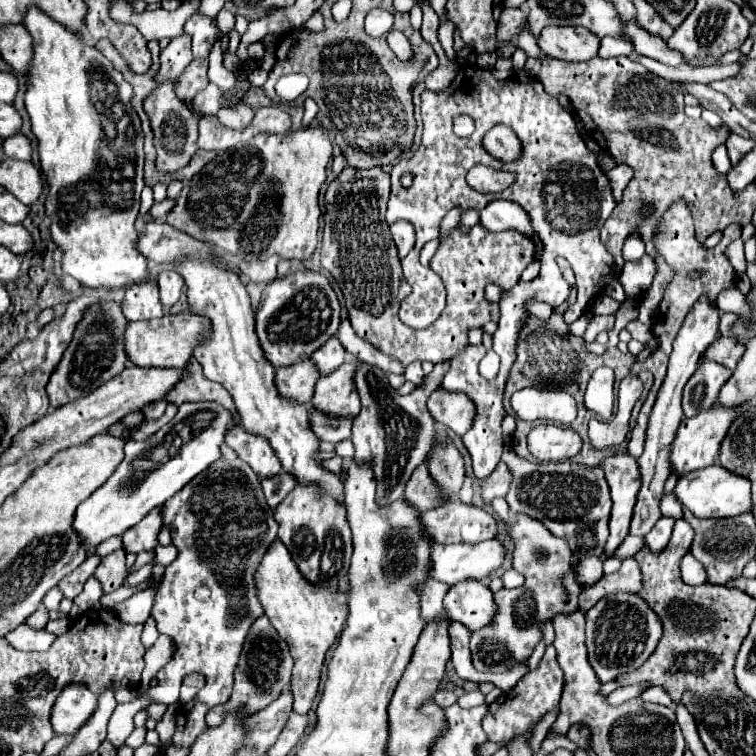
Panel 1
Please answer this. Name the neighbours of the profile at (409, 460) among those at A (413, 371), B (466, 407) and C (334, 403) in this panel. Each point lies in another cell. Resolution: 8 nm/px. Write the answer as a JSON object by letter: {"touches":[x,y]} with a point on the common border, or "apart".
{"A":{"touches":[423,382]},"B":{"touches":[427,407]},"C":{"touches":[357,390]}}

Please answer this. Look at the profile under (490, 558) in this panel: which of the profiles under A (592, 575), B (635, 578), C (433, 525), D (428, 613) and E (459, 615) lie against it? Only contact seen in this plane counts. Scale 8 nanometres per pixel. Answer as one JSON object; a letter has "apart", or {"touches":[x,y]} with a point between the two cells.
{"A":"apart","B":"apart","C":{"touches":[464,542]},"D":{"touches":[440,581]},"E":{"touches":[465,579]}}

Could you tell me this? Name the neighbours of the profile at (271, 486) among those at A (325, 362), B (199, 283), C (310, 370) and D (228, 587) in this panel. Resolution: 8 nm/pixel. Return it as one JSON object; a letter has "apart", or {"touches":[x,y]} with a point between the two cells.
{"A":"apart","B":{"touches":[291,475]},"C":"apart","D":{"touches":[264,495]}}

